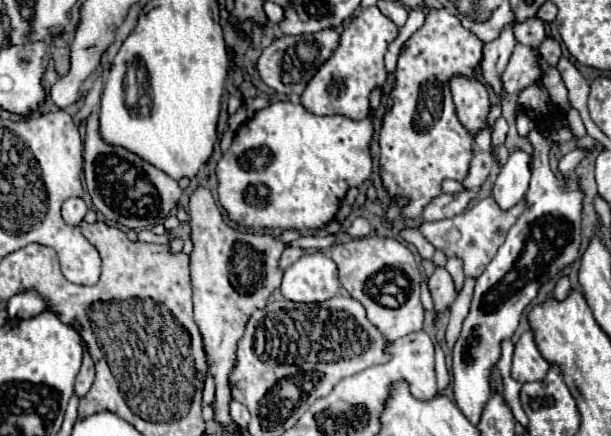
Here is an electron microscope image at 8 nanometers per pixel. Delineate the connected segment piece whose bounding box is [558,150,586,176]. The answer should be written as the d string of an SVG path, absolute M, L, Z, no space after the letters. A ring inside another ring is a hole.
M570 150L566 156L562 156L562 158L558 160L558 172L562 172L564 176L570 174L570 172L580 164L580 160L582 160L584 156L586 156L584 150Z

